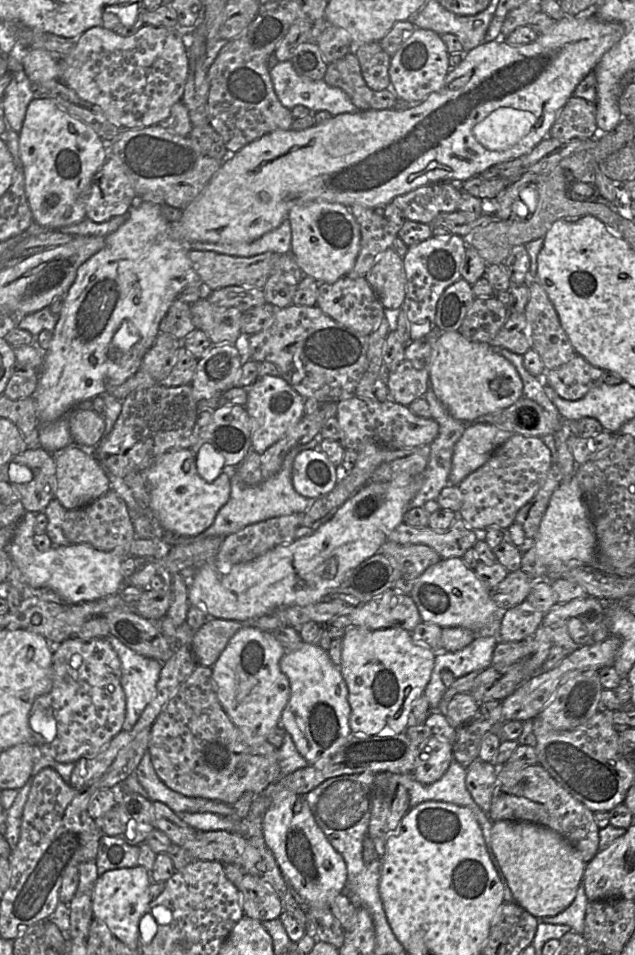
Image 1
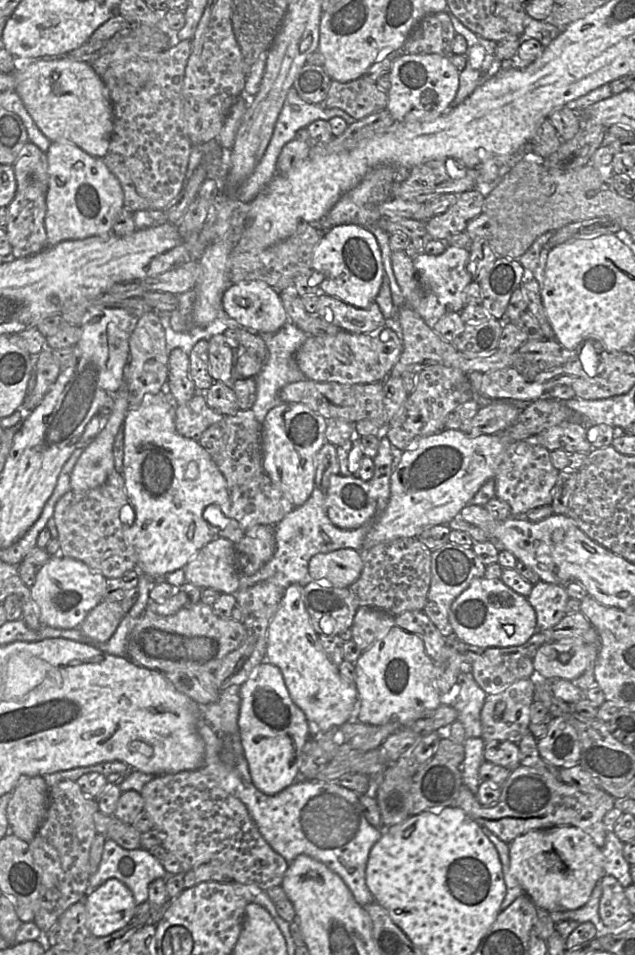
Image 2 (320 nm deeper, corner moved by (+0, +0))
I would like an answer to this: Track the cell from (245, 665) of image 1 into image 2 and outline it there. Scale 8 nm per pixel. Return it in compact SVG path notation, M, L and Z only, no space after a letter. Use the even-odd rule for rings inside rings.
M264 661L256 666L240 686L240 713L238 724L241 741L254 786L264 794L275 795L292 785L299 773L299 756L310 738L310 725L304 712L292 701L281 670Z

